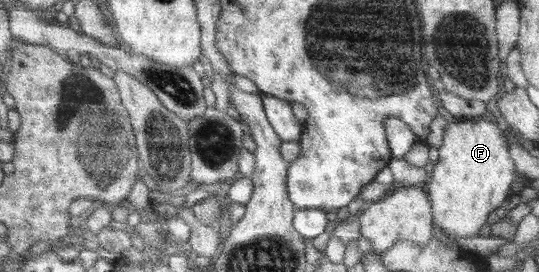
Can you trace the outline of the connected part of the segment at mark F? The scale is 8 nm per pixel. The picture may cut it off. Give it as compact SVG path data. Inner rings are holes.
M470 118L465 122L450 122L443 133L438 150L438 160L434 164L430 177L426 180L427 197L431 204L432 224L442 230L450 239L476 236L486 224L488 215L508 198L509 188L515 180L515 167L508 156L506 142L510 138L494 124L480 118Z

